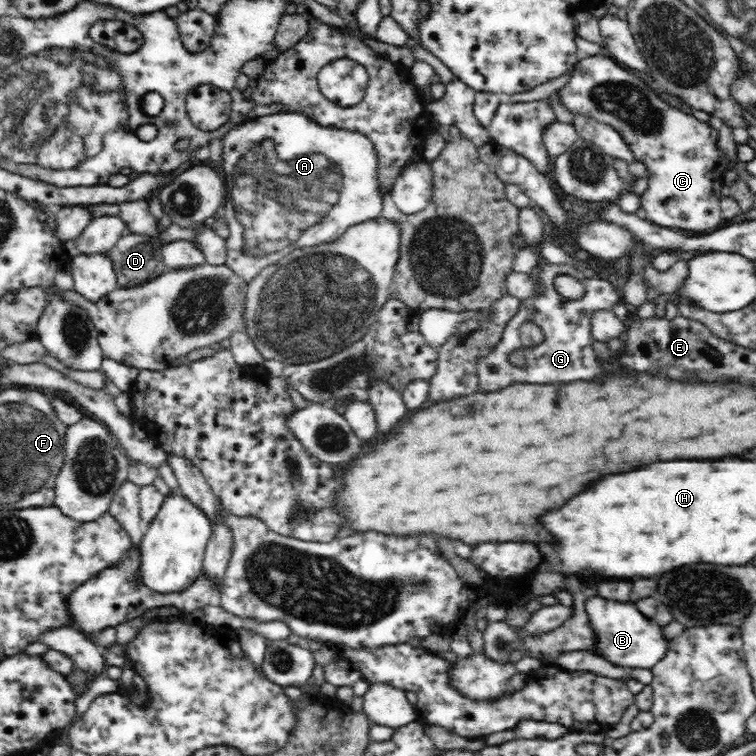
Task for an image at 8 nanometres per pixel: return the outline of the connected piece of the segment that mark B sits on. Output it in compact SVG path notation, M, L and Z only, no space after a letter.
M604 598L586 600L589 628L596 634L596 654L604 656L614 666L623 666L626 670L633 668L651 669L664 658L669 646L668 639L661 635L661 626L654 620L646 618L632 604L618 604Z

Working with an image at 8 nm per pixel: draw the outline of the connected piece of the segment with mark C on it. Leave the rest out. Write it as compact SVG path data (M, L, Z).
M583 56L571 72L568 84L557 91L562 106L615 128L636 160L646 165L648 188L641 195L646 219L658 226L697 234L718 228L723 219L719 202L724 173L734 168L716 146L718 130L660 99L610 56Z

